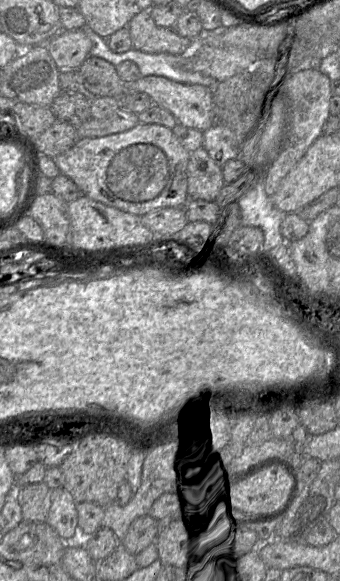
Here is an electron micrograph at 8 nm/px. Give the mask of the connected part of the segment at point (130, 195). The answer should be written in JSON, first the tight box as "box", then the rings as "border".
{"box":[53,123,189,216],"border":[[[138,123],[133,128],[97,138],[81,138],[66,152],[53,158],[62,175],[70,178],[87,196],[106,206],[143,216],[153,210],[166,207],[185,207],[187,194],[187,166],[189,154],[173,130],[158,124]]]}

